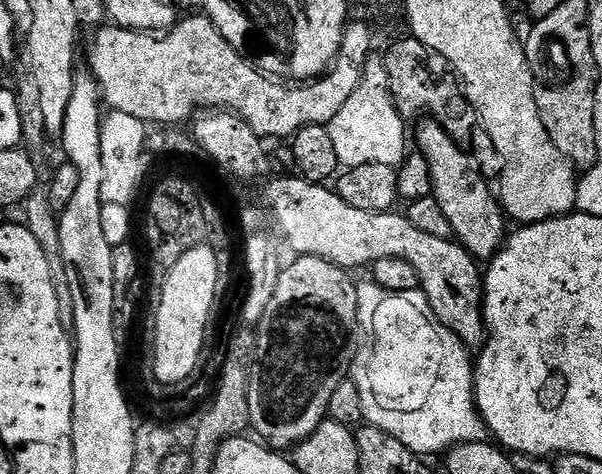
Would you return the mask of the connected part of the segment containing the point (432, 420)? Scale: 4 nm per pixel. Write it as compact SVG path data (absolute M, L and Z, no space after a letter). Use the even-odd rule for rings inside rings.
M360 284L357 288L362 337L360 351L350 372L357 383L357 391L361 391L361 407L366 424L393 435L405 443L405 447L420 455L443 455L457 445L487 441L487 425L475 405L473 357L467 354L470 353L468 346L453 330L428 316L424 306L420 302L419 306L412 294L385 291L385 287L380 285L366 284Z

